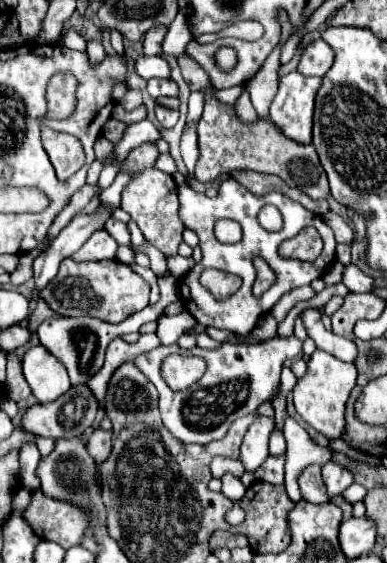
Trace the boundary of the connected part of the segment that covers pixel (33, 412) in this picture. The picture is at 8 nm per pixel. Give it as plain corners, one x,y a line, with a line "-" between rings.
87,385
71,387
65,395
61,395
57,401
51,403
37,403
25,411
21,417
21,429
35,435
35,437
53,437
53,439
73,439
79,437
87,427
91,427
95,413
99,411
99,405
89,391

